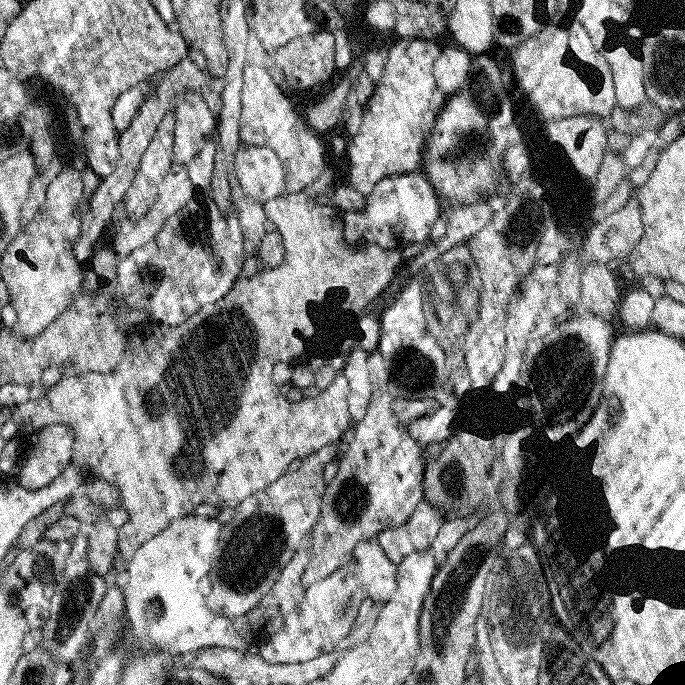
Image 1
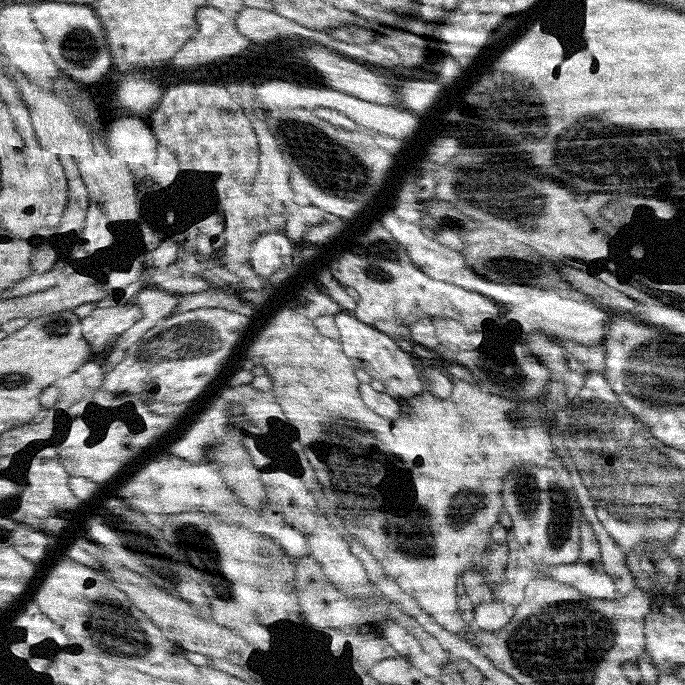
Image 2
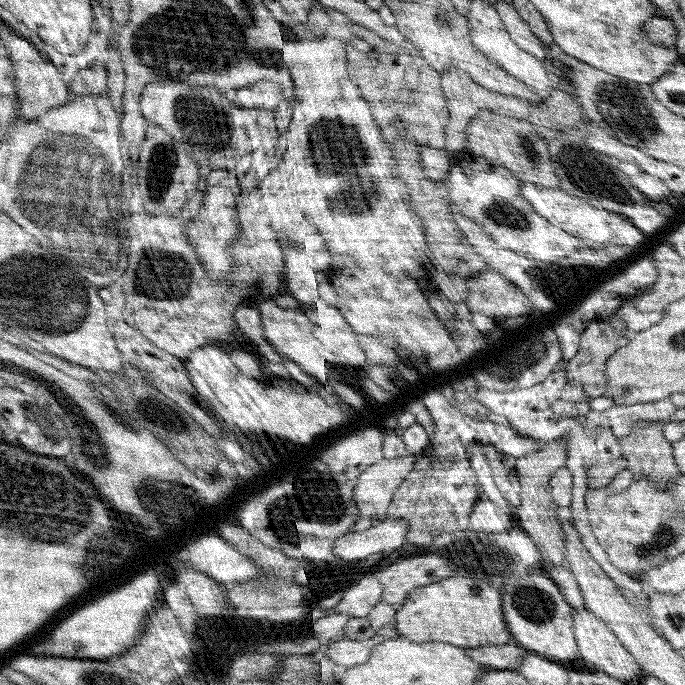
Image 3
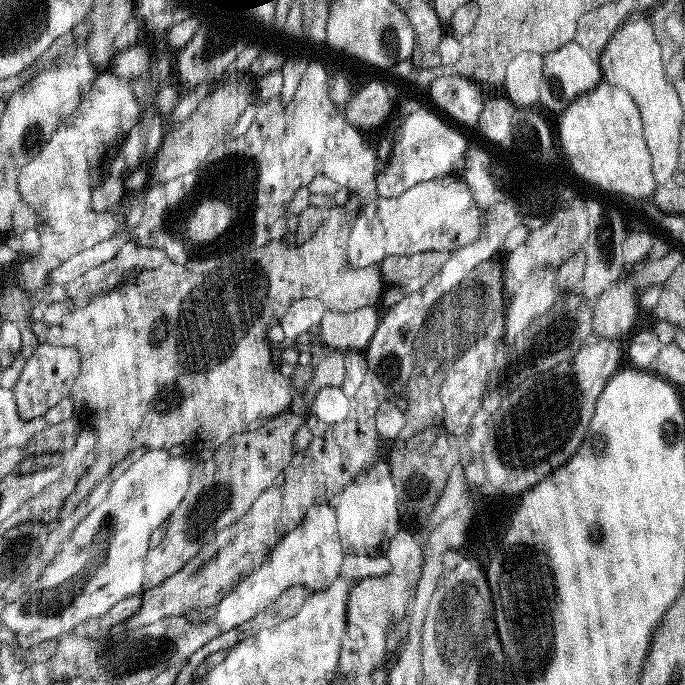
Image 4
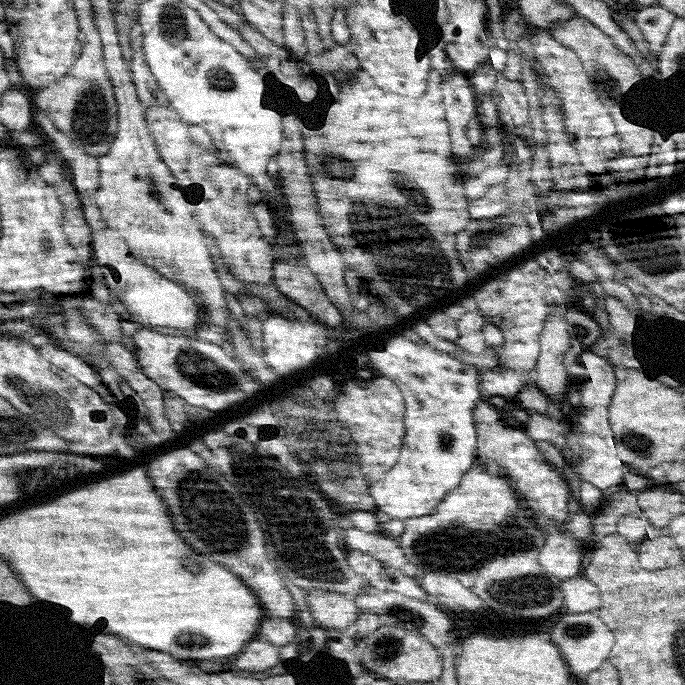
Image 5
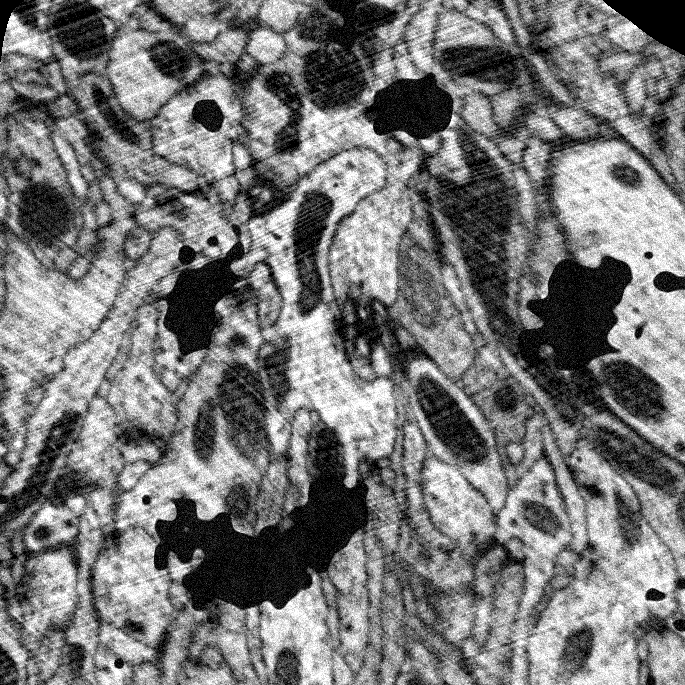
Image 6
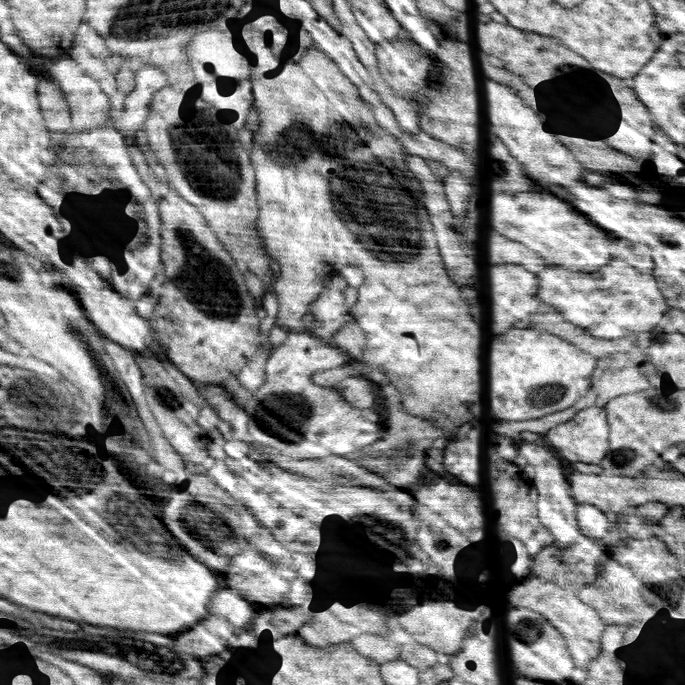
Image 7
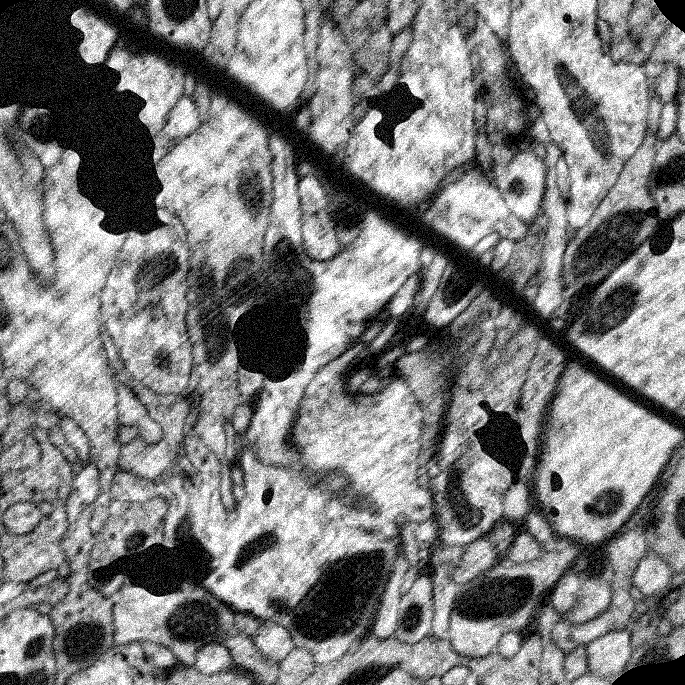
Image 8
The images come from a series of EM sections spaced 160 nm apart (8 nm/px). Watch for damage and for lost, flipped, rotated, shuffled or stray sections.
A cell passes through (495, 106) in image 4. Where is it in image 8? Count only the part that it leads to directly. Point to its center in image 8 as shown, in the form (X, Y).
(273, 641)

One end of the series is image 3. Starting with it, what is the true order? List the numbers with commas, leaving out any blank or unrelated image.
3, 2, 7, 1, 4, 5, 6, 8

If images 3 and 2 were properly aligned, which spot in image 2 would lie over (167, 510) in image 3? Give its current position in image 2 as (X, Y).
(485, 174)

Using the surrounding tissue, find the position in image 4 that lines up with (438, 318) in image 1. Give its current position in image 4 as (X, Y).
(434, 336)

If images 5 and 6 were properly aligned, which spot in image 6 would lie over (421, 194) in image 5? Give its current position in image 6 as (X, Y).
(197, 450)

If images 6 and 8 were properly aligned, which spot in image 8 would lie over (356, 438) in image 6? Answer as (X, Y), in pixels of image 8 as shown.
(386, 232)

